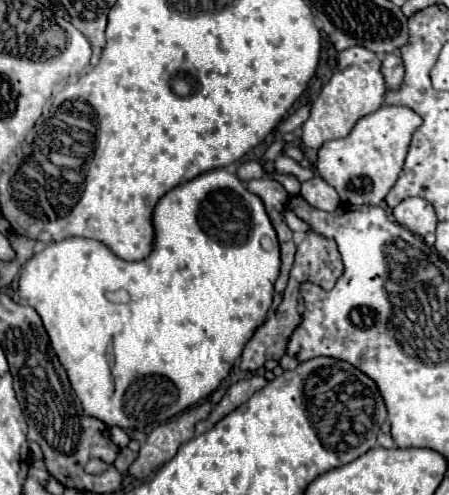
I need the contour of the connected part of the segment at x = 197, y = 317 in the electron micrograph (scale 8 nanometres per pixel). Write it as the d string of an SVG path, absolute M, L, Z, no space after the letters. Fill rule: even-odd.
M214 169L208 173L202 173L200 177L174 187L164 195L164 199L158 201L154 209L154 229L156 229L156 239L152 253L136 263L128 263L120 257L116 257L106 245L94 239L84 239L84 237L70 237L58 243L50 243L48 249L36 253L26 265L20 275L20 303L30 305L38 311L38 315L44 321L44 327L50 337L50 345L56 351L62 367L68 373L70 385L74 393L78 395L84 413L90 417L96 417L104 421L108 427L138 427L144 431L148 425L156 423L166 423L174 415L182 413L184 409L192 407L200 399L206 399L212 391L218 389L218 385L224 381L224 377L230 373L234 361L242 355L244 345L250 341L254 335L254 329L258 329L266 321L266 313L272 305L272 295L274 295L274 283L280 273L280 247L278 247L278 237L274 233L274 227L270 223L270 217L266 217L266 209L260 201L258 195L250 193L246 185L226 169ZM116 289L126 289L130 295L130 303L112 303L106 299L108 291Z

